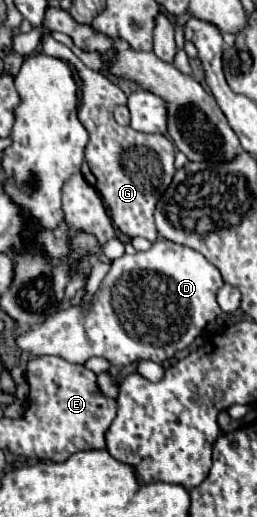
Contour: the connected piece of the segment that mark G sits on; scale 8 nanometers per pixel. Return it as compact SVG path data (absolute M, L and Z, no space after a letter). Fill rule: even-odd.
M44 38L44 52L48 56L58 56L64 58L68 62L72 62L72 66L76 68L80 80L82 80L82 94L80 94L80 106L78 106L78 120L82 122L82 126L88 130L90 134L90 142L86 148L86 158L82 164L82 174L86 178L88 184L92 184L106 208L108 214L112 218L112 224L116 228L120 228L122 234L134 238L134 236L142 236L150 242L154 242L158 238L156 226L154 226L154 206L158 202L158 198L166 192L168 184L172 182L174 176L174 152L176 148L172 146L174 142L164 136L164 134L144 134L138 132L130 126L120 126L114 120L114 108L122 102L128 100L128 96L116 86L112 84L104 74L98 74L90 68L86 68L76 56L74 52L56 42L54 38ZM132 148L132 162L134 166L130 166L130 170L124 164L124 154ZM144 148L148 150L148 160L142 162L144 158L140 158L140 152L144 154Z

